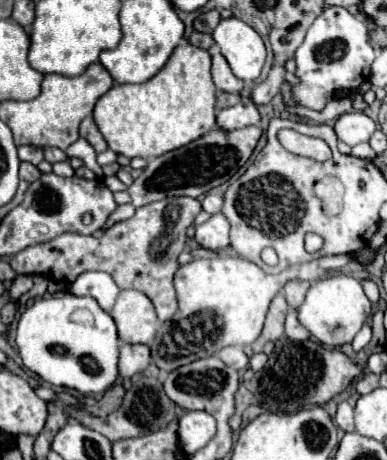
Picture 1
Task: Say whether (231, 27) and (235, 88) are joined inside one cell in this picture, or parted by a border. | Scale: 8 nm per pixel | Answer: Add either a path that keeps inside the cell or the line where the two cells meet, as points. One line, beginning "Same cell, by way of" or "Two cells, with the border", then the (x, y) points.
Two cells, with the border (215, 45), (219, 46), (222, 56), (228, 61), (234, 76), (243, 80), (247, 85)

